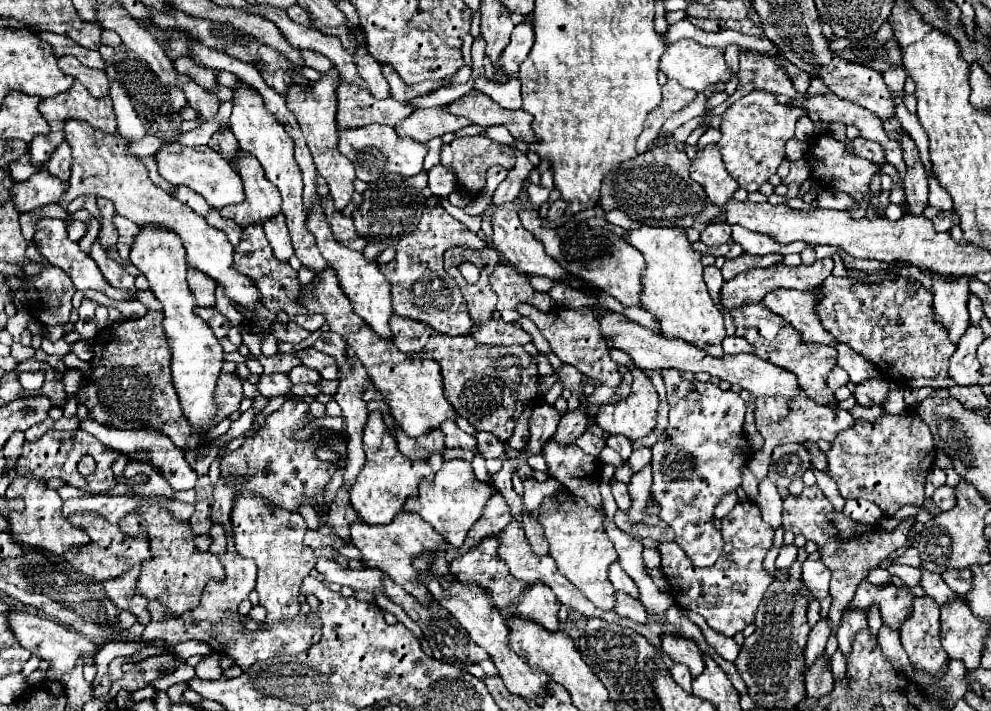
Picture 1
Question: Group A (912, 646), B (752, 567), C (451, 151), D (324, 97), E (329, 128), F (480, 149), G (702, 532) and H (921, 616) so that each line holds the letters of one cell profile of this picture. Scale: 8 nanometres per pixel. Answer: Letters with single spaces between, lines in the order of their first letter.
A H
B
C F
D E
G

